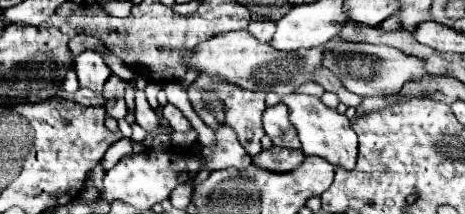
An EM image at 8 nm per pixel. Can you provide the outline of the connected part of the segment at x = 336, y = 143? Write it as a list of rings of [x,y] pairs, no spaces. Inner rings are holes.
[[[308,94],[284,96],[282,102],[290,108],[290,122],[298,130],[298,136],[302,142],[302,152],[306,156],[320,156],[320,158],[328,160],[330,164],[342,166],[346,170],[354,168],[356,156],[358,156],[358,136],[352,130],[352,124],[346,118],[346,114],[340,114],[338,110],[324,106],[318,96],[308,96]]]

